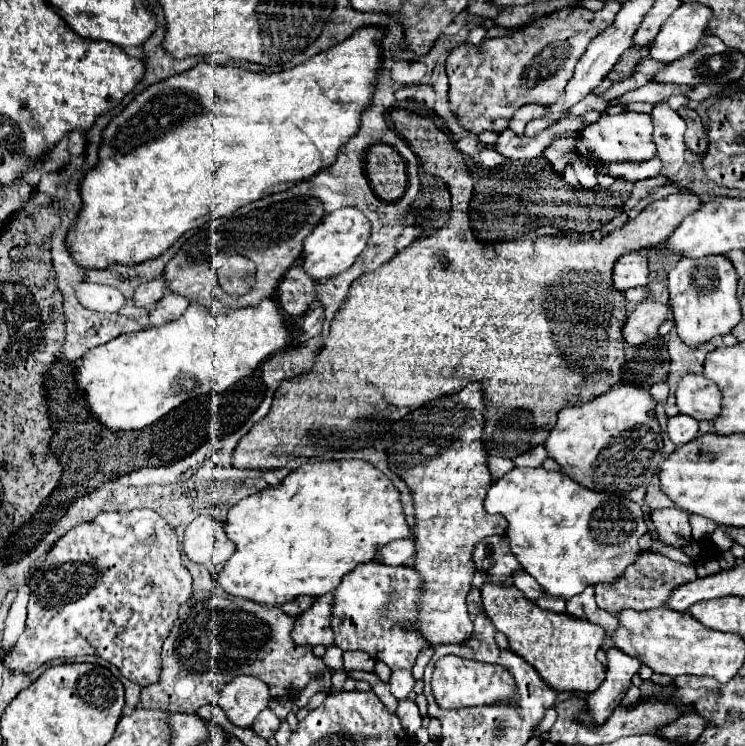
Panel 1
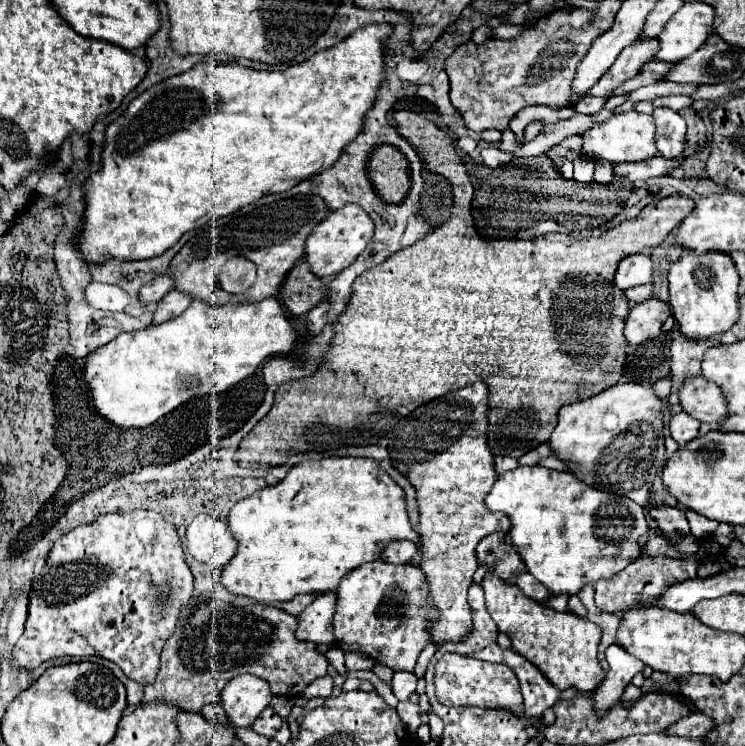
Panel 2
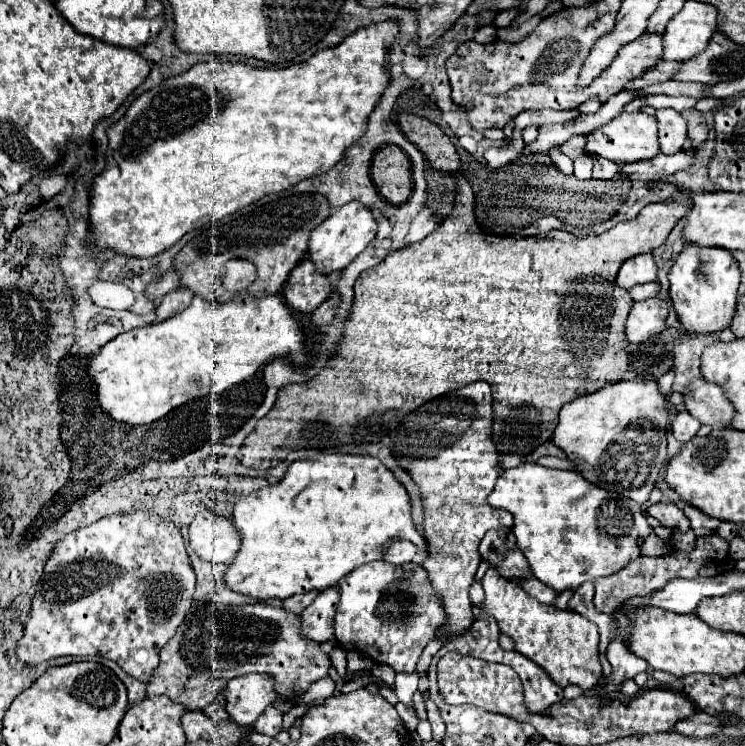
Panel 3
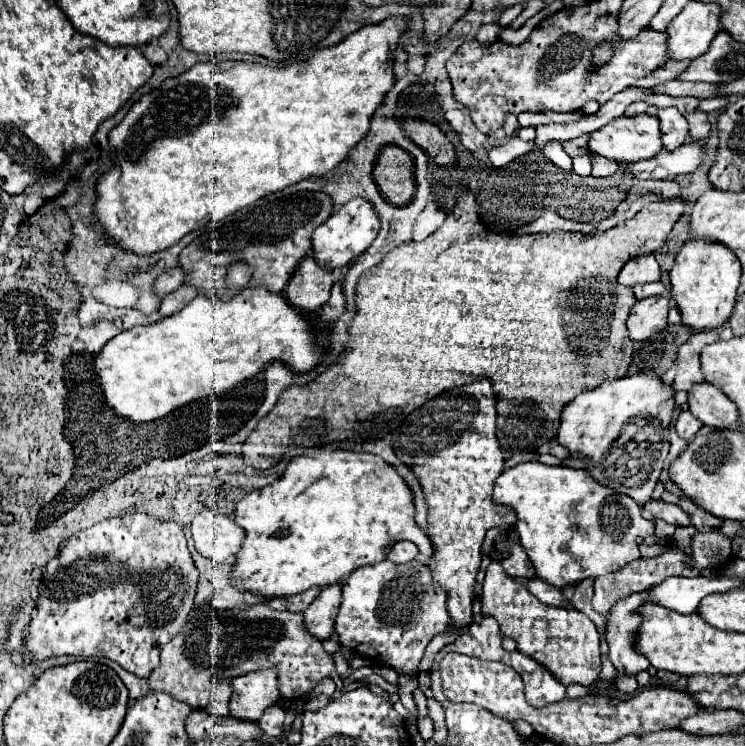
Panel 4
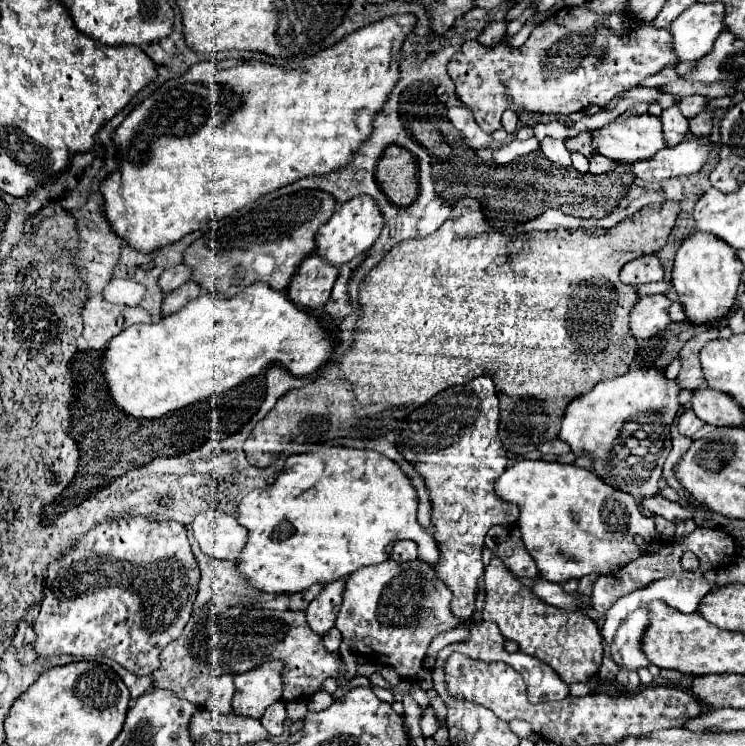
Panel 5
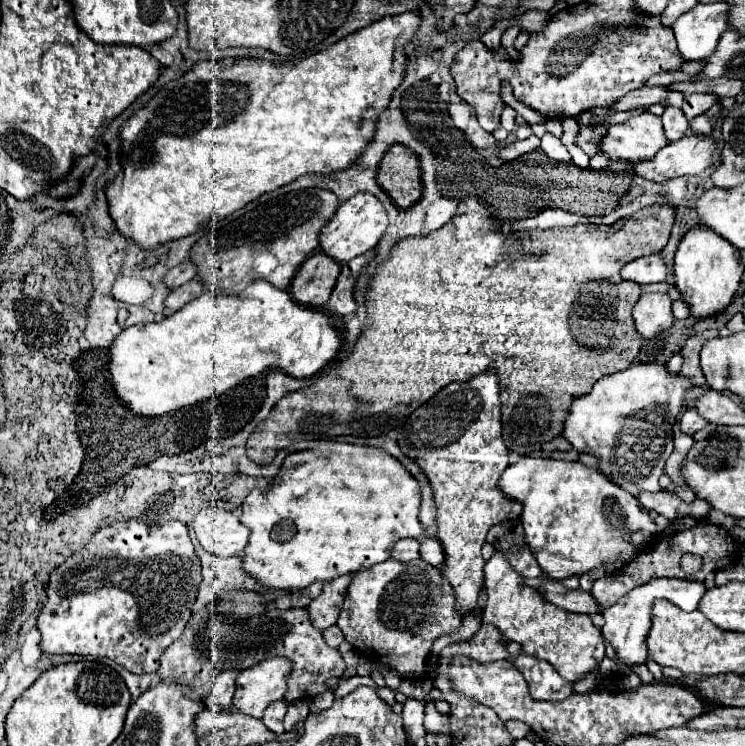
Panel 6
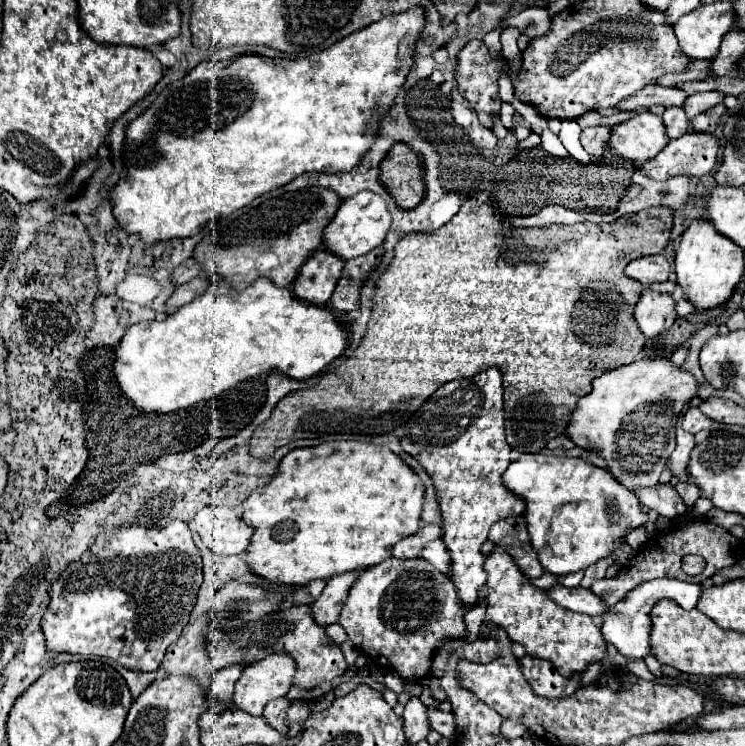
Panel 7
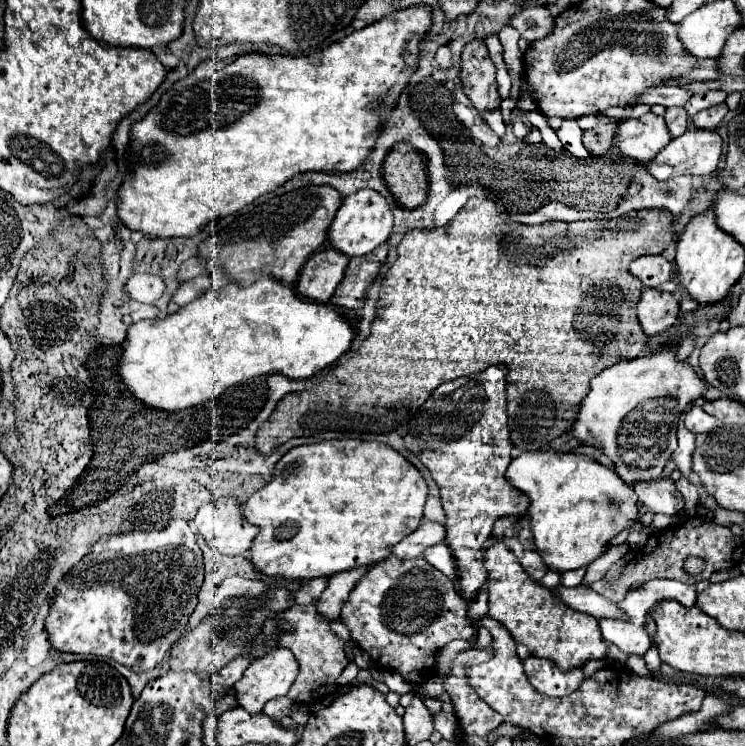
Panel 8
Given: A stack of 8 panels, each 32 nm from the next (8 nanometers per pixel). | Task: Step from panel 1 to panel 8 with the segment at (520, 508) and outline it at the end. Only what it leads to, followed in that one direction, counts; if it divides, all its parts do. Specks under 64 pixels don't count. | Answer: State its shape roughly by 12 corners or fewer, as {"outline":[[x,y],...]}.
{"outline":[[522,452],[542,562],[588,566],[640,522],[636,492],[590,456]]}

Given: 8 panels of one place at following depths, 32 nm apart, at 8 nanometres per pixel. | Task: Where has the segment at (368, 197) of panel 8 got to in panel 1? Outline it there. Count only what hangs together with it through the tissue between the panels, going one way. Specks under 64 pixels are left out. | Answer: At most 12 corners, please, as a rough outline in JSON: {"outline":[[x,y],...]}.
{"outline":[[334,210],[304,238],[316,282],[356,262],[370,238],[360,210]]}

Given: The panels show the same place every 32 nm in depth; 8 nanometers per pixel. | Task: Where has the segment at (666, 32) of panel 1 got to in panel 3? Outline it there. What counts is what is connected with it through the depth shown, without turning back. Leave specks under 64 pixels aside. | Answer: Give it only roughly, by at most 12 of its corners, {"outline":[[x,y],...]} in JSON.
{"outline":[[686,2],[662,34],[662,60],[684,62],[716,32],[716,8]]}

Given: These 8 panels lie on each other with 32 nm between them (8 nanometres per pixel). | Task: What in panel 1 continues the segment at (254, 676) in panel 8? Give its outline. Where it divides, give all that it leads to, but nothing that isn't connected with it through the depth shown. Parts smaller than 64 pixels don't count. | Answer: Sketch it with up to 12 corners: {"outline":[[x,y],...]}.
{"outline":[[238,676],[218,706],[234,726],[250,728],[268,706],[268,686]]}

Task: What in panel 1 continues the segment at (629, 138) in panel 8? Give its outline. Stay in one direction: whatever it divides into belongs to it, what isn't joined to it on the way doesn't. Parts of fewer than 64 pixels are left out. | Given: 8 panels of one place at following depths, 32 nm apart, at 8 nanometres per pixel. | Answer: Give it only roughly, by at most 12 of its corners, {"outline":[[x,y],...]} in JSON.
{"outline":[[604,114],[578,134],[592,162],[656,156],[648,114]]}

